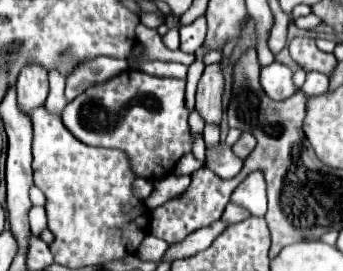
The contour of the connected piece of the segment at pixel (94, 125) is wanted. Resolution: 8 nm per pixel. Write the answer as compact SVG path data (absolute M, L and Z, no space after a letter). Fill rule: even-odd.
M127 69L103 85L95 85L71 101L63 113L63 125L83 143L113 147L129 155L131 167L143 179L155 181L171 173L177 161L193 149L193 133L187 123L185 81L151 77L143 71Z

